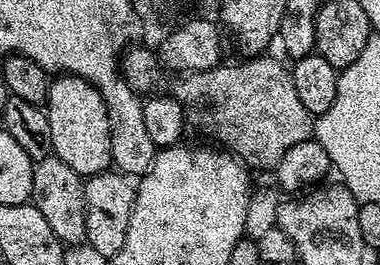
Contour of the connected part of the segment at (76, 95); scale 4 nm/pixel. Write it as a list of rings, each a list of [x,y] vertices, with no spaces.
[[[60,74],[48,85],[46,111],[50,122],[52,151],[70,170],[85,178],[109,171],[113,163],[112,131],[108,107],[100,89],[86,82],[81,76]]]

